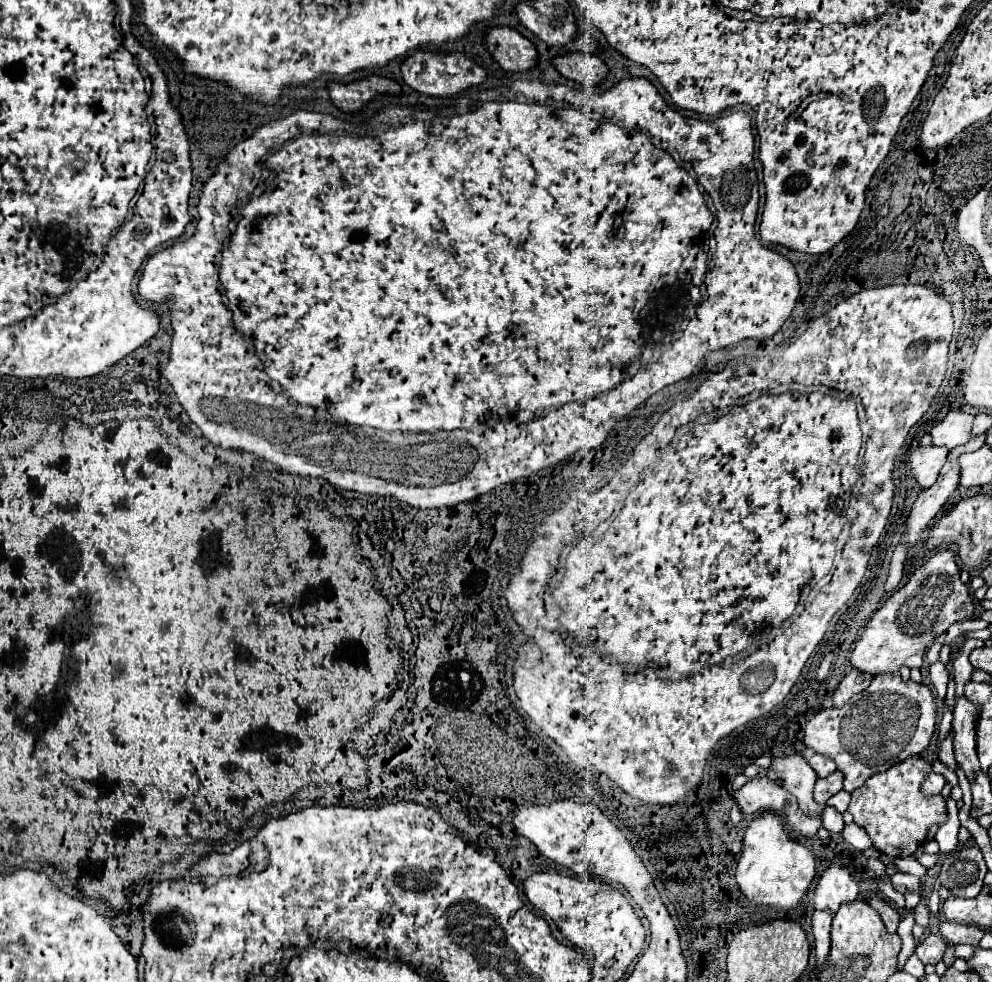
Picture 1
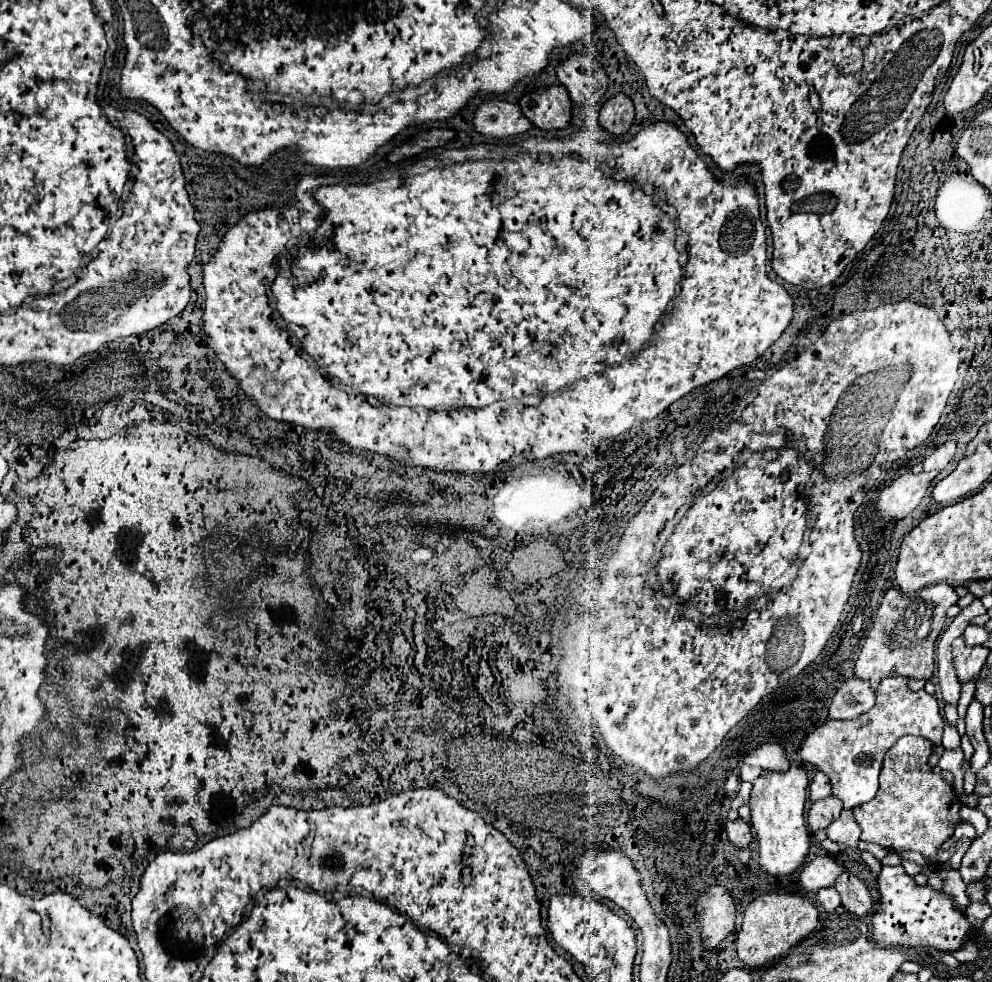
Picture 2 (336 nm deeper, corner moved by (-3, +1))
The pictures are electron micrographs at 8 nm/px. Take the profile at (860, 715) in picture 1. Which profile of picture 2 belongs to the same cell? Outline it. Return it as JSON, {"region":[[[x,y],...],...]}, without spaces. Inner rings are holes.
{"region":[[[888,677],[876,689],[876,705],[850,721],[826,721],[816,727],[802,743],[800,757],[826,773],[832,783],[832,795],[844,803],[844,809],[872,799],[878,791],[878,773],[886,751],[904,735],[920,735],[932,743],[942,741],[944,719],[936,697],[924,689],[912,691],[906,685],[906,677]]]}

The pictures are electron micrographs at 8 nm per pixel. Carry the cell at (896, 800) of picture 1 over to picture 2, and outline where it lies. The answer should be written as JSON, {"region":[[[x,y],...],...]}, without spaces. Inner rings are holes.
{"region":[[[906,735],[896,747],[890,747],[882,763],[878,793],[868,803],[854,807],[854,819],[862,827],[862,841],[878,843],[894,851],[918,851],[930,867],[938,869],[936,853],[940,845],[954,835],[954,827],[962,823],[962,817],[958,793],[928,767],[930,755],[932,743],[914,735]]]}

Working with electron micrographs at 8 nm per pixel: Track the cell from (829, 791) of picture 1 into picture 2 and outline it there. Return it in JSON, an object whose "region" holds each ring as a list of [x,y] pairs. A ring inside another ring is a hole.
{"region":[[[828,797],[822,801],[816,801],[810,805],[808,809],[808,825],[816,831],[816,829],[826,829],[832,821],[836,821],[840,817],[842,811],[842,803],[836,797]]]}

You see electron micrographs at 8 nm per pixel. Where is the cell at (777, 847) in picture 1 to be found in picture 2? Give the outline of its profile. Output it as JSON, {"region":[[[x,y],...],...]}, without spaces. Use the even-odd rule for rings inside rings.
{"region":[[[792,757],[788,771],[762,771],[752,789],[752,827],[758,833],[760,865],[770,875],[788,875],[802,867],[810,839],[804,825],[804,803],[808,789],[808,775]]]}

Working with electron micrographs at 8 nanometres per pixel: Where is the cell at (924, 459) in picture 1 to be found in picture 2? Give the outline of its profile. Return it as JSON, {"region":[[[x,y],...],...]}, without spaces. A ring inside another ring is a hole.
{"region":[[[908,471],[898,477],[892,485],[882,489],[880,499],[876,503],[876,515],[886,521],[900,521],[908,517],[920,505],[922,497],[926,495],[926,489],[930,487],[936,475],[936,471],[922,471],[918,475]]]}

